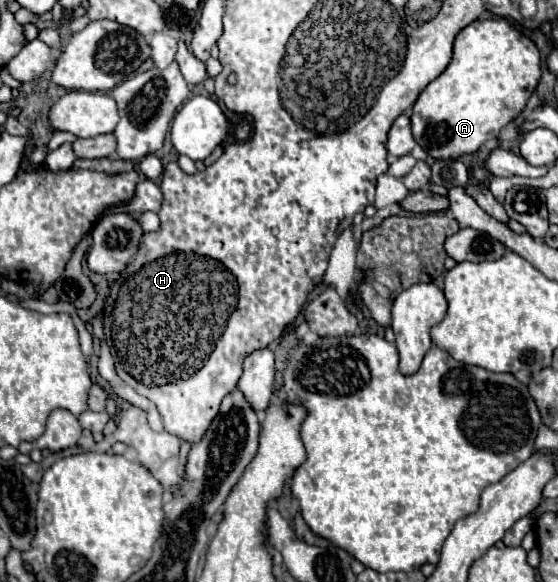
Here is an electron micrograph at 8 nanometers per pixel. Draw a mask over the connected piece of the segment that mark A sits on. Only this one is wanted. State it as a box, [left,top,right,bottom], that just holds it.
[412,18,540,158]

